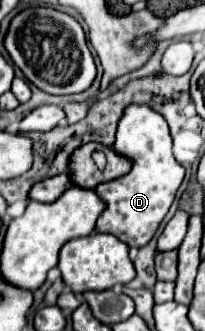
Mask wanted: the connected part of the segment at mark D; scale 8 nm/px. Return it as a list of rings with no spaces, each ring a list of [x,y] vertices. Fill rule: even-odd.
[[[129,105],[119,121],[117,139],[113,149],[131,161],[131,171],[113,181],[95,187],[97,195],[107,203],[107,209],[97,219],[99,233],[111,233],[129,247],[145,247],[163,217],[167,215],[179,185],[183,183],[185,169],[175,161],[171,153],[171,135],[167,121],[155,113],[149,105]]]

